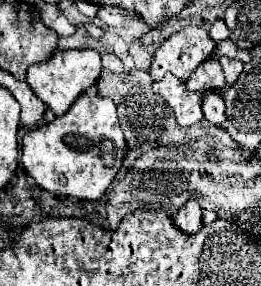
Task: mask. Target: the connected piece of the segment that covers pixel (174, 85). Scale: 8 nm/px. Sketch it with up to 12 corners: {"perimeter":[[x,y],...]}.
{"perimeter":[[174,75],[152,83],[152,91],[174,111],[178,125],[202,117],[200,93]]}

